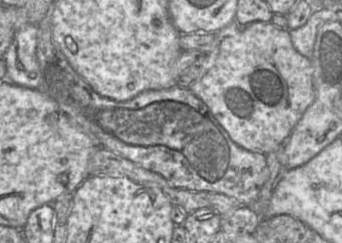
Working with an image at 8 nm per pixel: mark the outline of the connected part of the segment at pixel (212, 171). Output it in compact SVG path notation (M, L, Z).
M50 18L38 25L36 56L42 81L38 89L55 100L60 109L99 147L134 162L164 177L171 186L189 191L221 193L236 199L240 205L254 206L269 177L267 156L238 146L213 116L206 104L189 88L174 85L168 89L147 90L125 102L102 97L72 68L59 44L54 41Z

